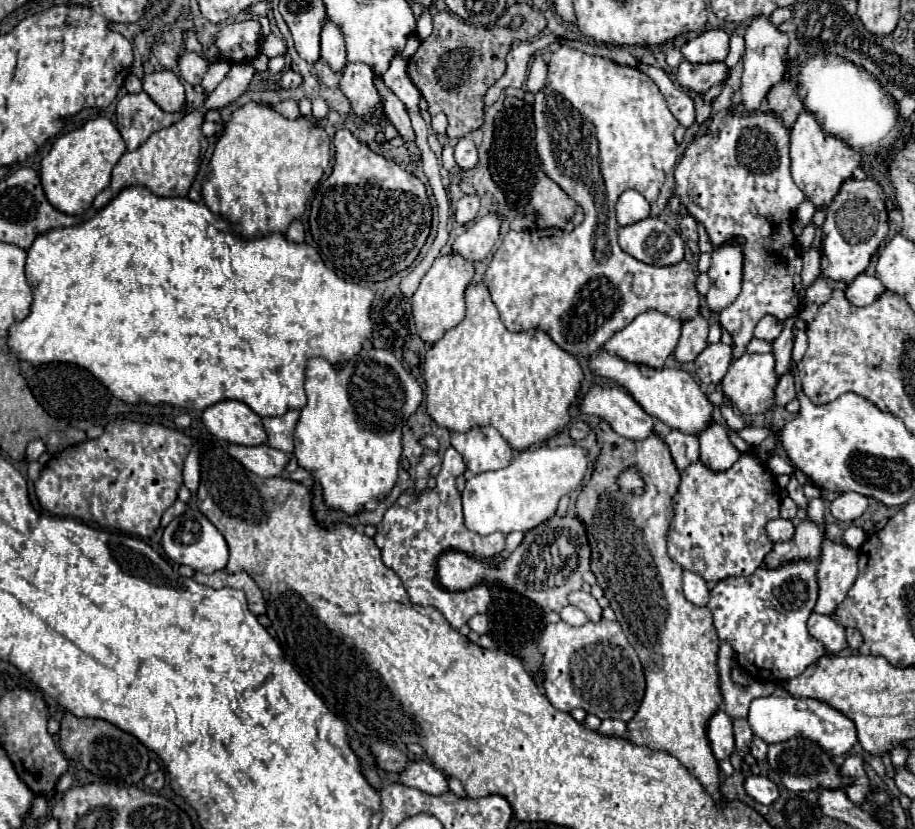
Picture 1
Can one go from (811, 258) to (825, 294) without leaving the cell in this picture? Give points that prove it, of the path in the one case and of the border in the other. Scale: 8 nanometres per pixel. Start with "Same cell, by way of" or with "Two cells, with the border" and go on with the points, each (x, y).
Two cells, with the border (803, 302), (805, 301), (805, 294), (807, 288), (811, 286), (811, 284), (815, 282), (815, 280), (818, 277), (820, 277)

